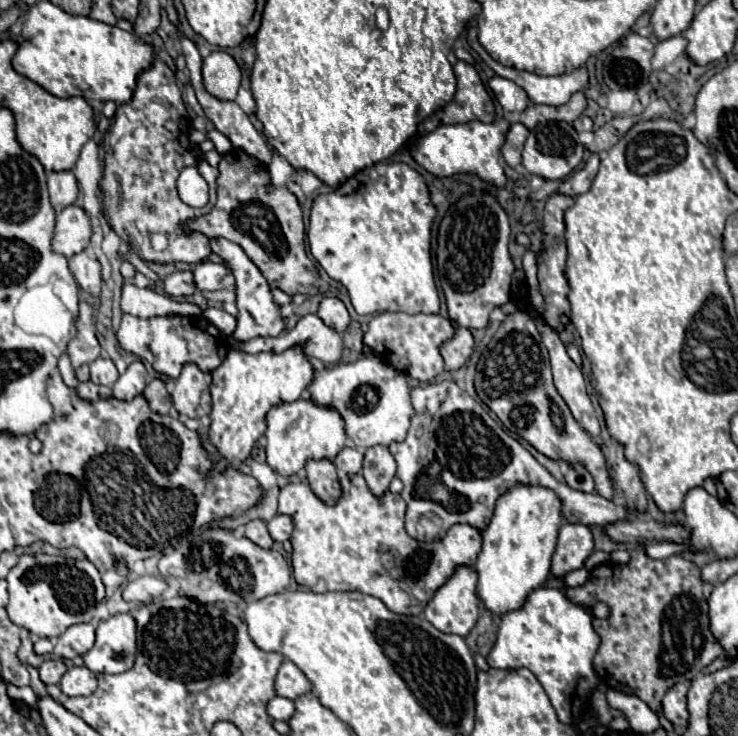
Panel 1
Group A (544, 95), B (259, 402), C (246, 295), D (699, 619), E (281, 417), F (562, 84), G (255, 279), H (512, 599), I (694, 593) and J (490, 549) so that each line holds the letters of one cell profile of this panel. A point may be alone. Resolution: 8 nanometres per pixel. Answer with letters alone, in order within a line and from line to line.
A F
B
C G
D I
E
H J

